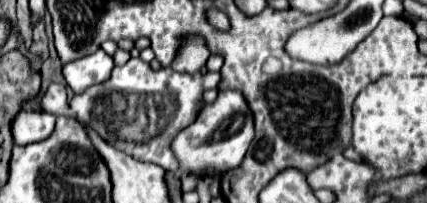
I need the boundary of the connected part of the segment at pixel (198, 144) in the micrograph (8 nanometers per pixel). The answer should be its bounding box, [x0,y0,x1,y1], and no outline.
[171,90,253,178]

